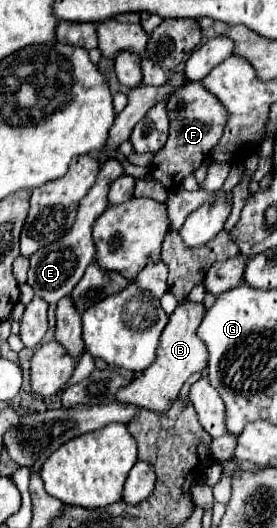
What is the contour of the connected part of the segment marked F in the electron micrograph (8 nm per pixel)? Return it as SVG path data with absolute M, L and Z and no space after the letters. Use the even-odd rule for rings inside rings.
M188 82L170 94L166 100L166 110L170 118L168 140L162 150L154 154L154 160L148 168L148 174L162 182L166 190L176 190L180 182L190 176L210 154L210 150L218 144L224 126L226 126L226 110L224 106L202 86L202 82Z

